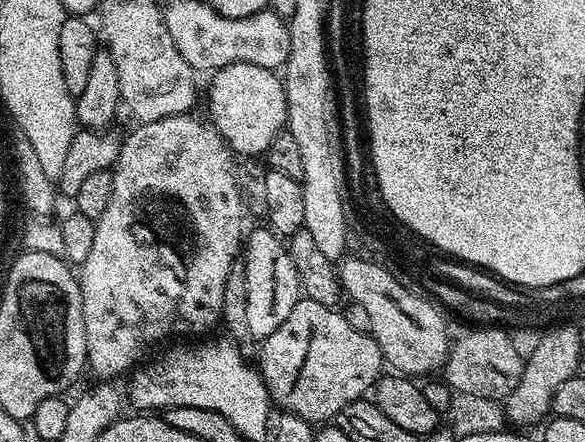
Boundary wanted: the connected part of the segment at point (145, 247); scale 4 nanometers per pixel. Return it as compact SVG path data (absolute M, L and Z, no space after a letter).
M190 113L188 115L176 115L175 117L163 117L159 121L151 121L150 123L143 123L134 126L134 131L129 136L124 136L121 152L117 158L116 163L113 164L111 170L113 173L113 180L111 181L111 193L107 197L107 209L103 209L103 213L95 221L95 241L91 245L91 253L87 256L87 261L83 261L79 265L79 282L81 285L81 304L83 305L83 321L85 322L85 336L87 337L87 353L85 354L85 362L88 370L94 371L98 375L98 380L113 381L116 380L116 375L124 376L126 373L132 372L134 368L142 362L141 359L145 355L145 350L148 349L152 343L157 343L160 339L165 339L168 335L189 335L193 337L201 337L204 331L209 331L213 326L218 326L221 318L221 306L223 305L223 285L227 285L227 273L231 273L231 265L238 258L239 252L243 247L243 231L241 235L241 226L245 223L245 207L241 204L241 191L237 188L237 171L233 168L233 159L235 160L234 152L229 150L225 143L224 137L218 133L216 127L212 122L206 121L204 118L196 119L196 114Z

